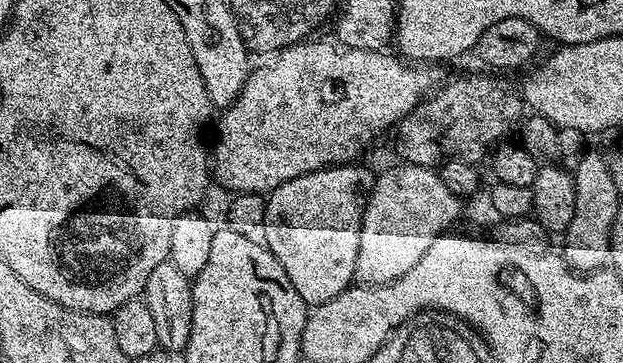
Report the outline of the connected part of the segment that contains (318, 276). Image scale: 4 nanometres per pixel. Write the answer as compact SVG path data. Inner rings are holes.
M355 162L336 164L334 168L301 174L301 178L281 182L281 186L274 188L266 197L262 243L266 244L273 258L277 258L281 266L285 266L285 274L289 274L289 282L293 282L293 290L297 290L297 294L301 294L301 298L309 306L324 304L329 302L329 298L337 298L337 294L352 287L355 280L363 211L376 179L369 169L358 168L359 166Z

